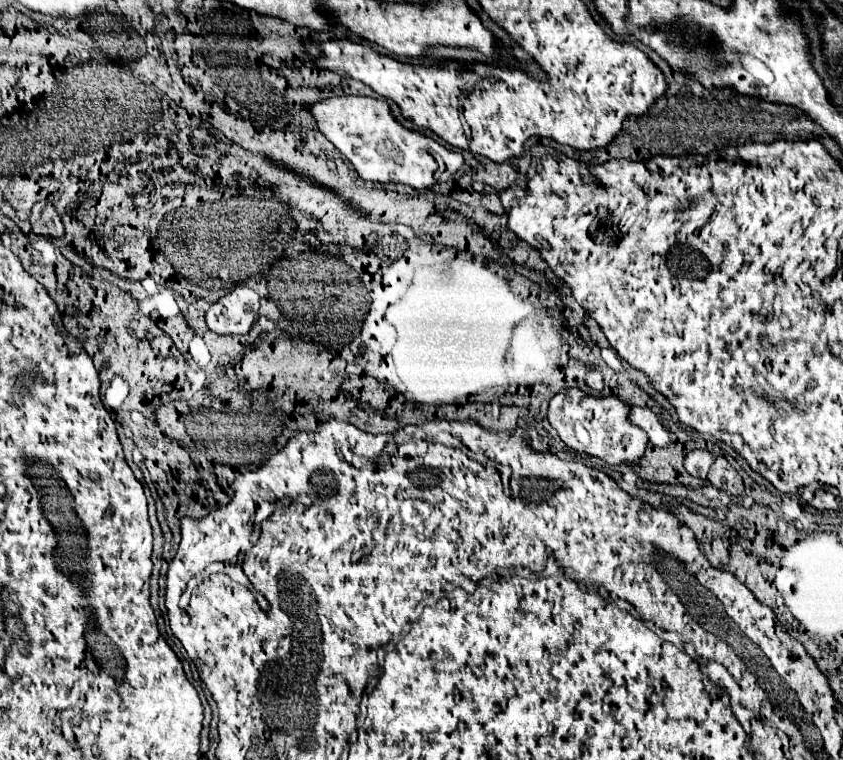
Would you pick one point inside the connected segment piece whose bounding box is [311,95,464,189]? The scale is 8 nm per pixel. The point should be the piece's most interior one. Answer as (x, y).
(381, 149)

